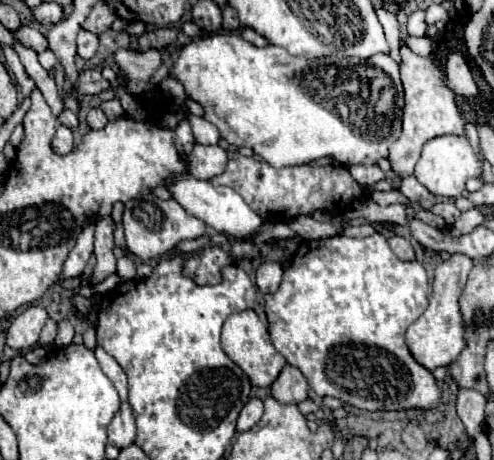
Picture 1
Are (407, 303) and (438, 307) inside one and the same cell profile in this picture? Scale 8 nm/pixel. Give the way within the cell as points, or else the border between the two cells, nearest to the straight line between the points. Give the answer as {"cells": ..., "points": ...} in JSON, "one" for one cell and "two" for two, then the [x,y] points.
{"cells":"two","points":[[431,278],[428,306],[425,312],[419,316],[419,319],[413,322],[406,331],[407,346],[417,360]]}

